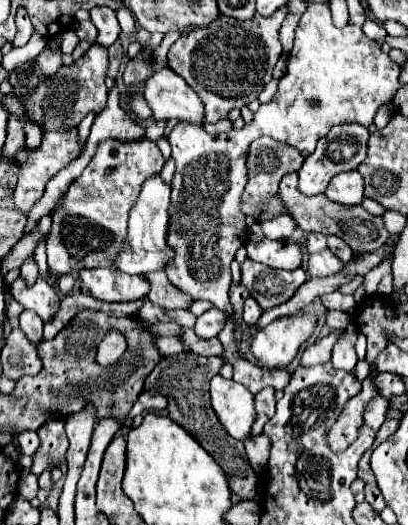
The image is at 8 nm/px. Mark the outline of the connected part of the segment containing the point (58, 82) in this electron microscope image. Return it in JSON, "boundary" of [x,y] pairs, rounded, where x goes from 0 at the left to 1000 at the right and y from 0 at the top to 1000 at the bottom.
{"boundary":[[[225,84],[221,95],[206,103],[206,110],[186,114],[176,130],[152,130],[123,149],[113,149],[103,160],[88,160],[83,175],[54,183],[54,202],[78,232],[88,232],[108,248],[142,248],[162,251],[172,244],[186,244],[196,229],[216,217],[245,217],[265,190],[265,168],[255,160],[255,145],[265,133],[265,99],[260,91],[240,91],[240,84]]]}

